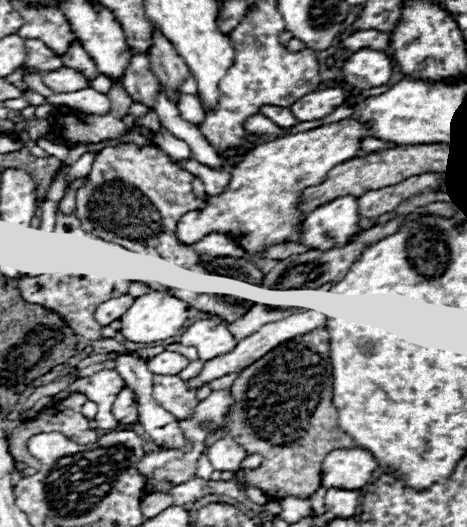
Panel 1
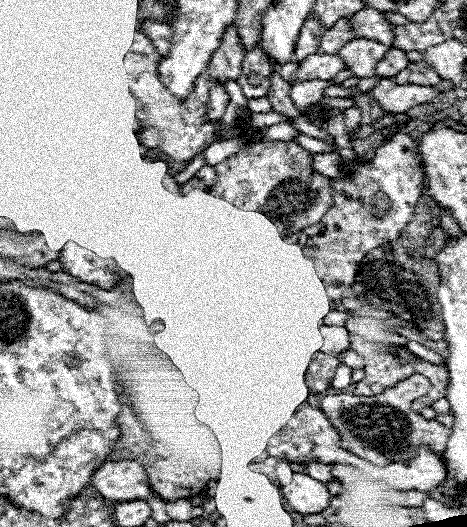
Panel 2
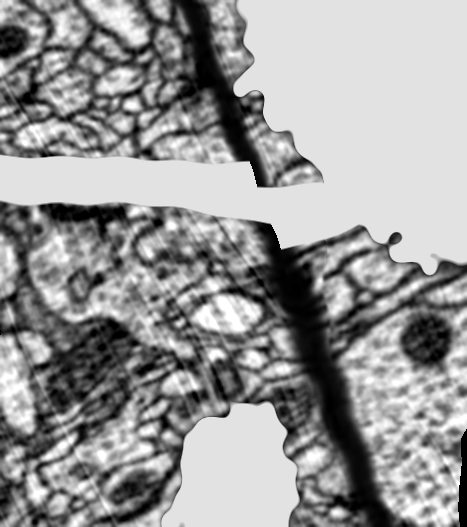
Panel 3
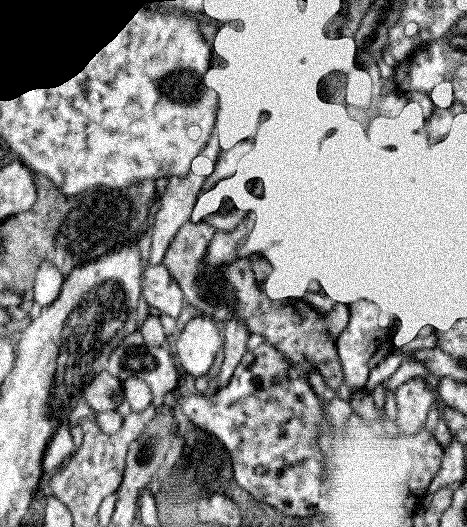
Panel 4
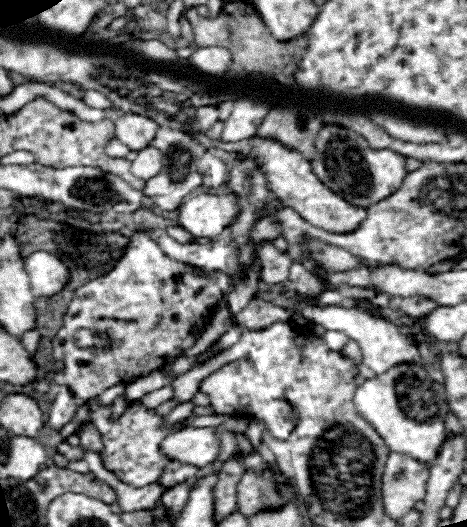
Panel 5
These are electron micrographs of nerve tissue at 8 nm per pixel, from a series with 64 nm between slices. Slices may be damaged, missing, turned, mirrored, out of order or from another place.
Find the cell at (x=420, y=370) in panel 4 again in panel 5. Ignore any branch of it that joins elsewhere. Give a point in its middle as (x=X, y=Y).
(x=229, y=449)

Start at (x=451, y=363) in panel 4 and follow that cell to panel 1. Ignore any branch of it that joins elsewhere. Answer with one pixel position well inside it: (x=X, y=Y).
(x=138, y=83)

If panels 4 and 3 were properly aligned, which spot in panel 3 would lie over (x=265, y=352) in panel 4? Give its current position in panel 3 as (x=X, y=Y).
(x=207, y=251)

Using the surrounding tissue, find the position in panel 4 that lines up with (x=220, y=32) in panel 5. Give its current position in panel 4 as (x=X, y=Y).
(x=19, y=265)

